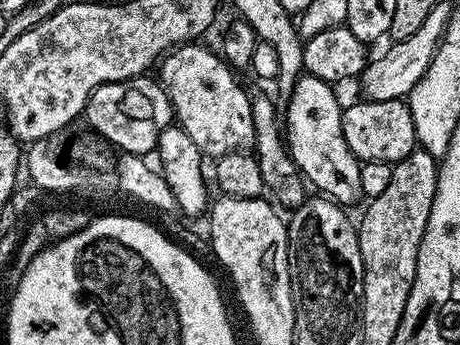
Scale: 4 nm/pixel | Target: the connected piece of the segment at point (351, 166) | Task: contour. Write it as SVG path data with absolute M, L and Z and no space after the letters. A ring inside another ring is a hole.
M302 75L283 109L283 133L293 162L306 182L312 188L314 185L318 194L336 201L342 207L350 207L363 197L359 183L362 162L357 160L351 147L347 147L347 139L343 139L343 105L337 102L333 89L334 86L328 81Z

